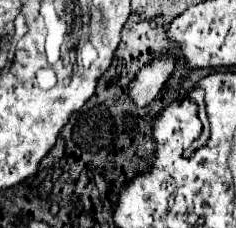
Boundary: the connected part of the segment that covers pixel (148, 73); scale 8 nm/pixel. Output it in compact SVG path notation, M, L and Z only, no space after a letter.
M161 57L161 59L157 59L155 63L143 67L143 69L137 73L137 77L135 77L135 81L131 83L131 87L129 87L133 101L135 101L137 105L147 105L147 103L151 103L151 101L157 97L157 93L161 91L161 87L163 87L163 83L167 81L167 77L171 75L173 65L175 65L175 61L173 61L171 57Z

